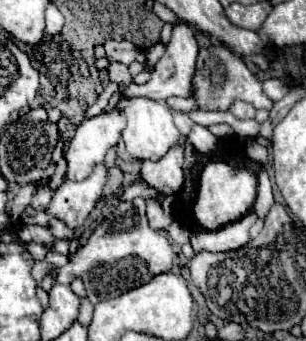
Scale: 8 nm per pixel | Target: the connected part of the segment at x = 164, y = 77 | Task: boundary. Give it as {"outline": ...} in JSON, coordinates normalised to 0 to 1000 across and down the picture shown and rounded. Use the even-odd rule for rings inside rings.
{"outline":[[[572,70],[559,123],[546,129],[546,158],[526,164],[526,176],[500,199],[500,223],[480,246],[441,252],[422,246],[402,270],[415,282],[480,282],[493,293],[546,293],[559,282],[592,282],[592,287],[624,287],[631,282],[631,223],[637,223],[637,182],[644,182],[644,117],[637,117],[637,88],[605,70]]]}

